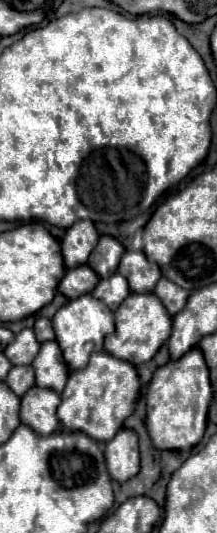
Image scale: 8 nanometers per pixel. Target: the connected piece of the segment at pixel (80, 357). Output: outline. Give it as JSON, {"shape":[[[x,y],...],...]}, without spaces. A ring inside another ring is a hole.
{"shape":[[[87,293],[87,295],[81,295],[81,297],[65,303],[55,313],[53,329],[55,329],[57,343],[63,351],[67,365],[73,369],[83,369],[93,351],[103,351],[103,339],[105,339],[105,335],[115,331],[115,321],[113,321],[111,309],[103,301],[99,301]]]}

